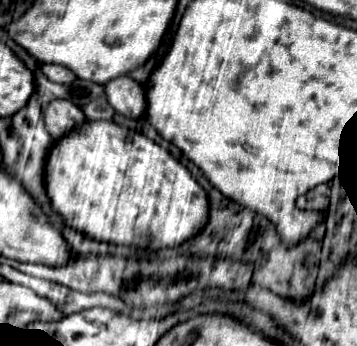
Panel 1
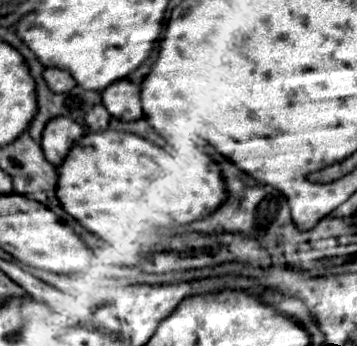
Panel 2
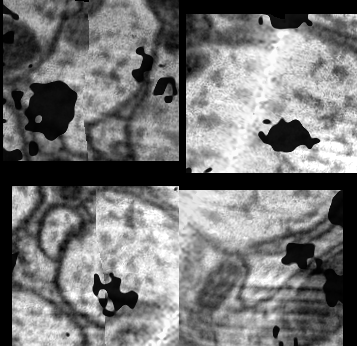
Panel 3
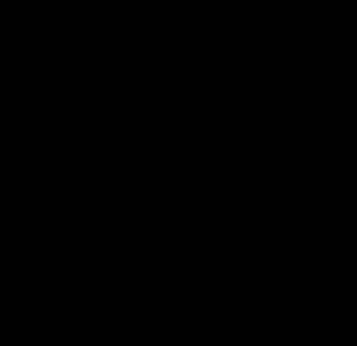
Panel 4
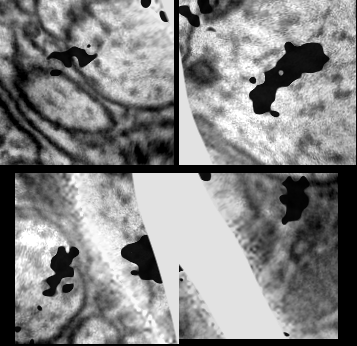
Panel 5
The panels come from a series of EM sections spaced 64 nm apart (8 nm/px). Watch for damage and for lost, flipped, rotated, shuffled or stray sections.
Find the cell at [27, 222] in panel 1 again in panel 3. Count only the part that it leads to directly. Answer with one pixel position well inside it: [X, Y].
[33, 327]

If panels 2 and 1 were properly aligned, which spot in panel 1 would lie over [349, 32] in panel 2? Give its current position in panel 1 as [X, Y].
[339, 75]

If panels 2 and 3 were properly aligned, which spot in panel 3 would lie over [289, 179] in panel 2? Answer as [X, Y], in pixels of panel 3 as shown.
[250, 250]

